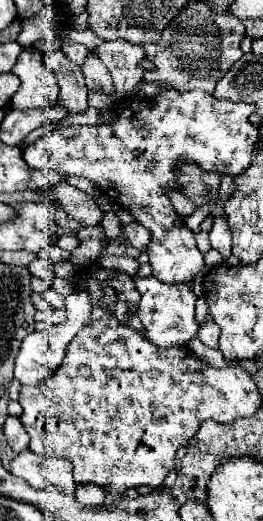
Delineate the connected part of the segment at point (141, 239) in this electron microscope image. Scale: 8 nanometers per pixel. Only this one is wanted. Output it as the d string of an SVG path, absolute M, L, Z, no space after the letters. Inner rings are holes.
M135 221L123 225L123 235L139 251L145 251L145 247L147 247L147 243L151 239L151 233L145 227L141 227L139 223L135 223Z

